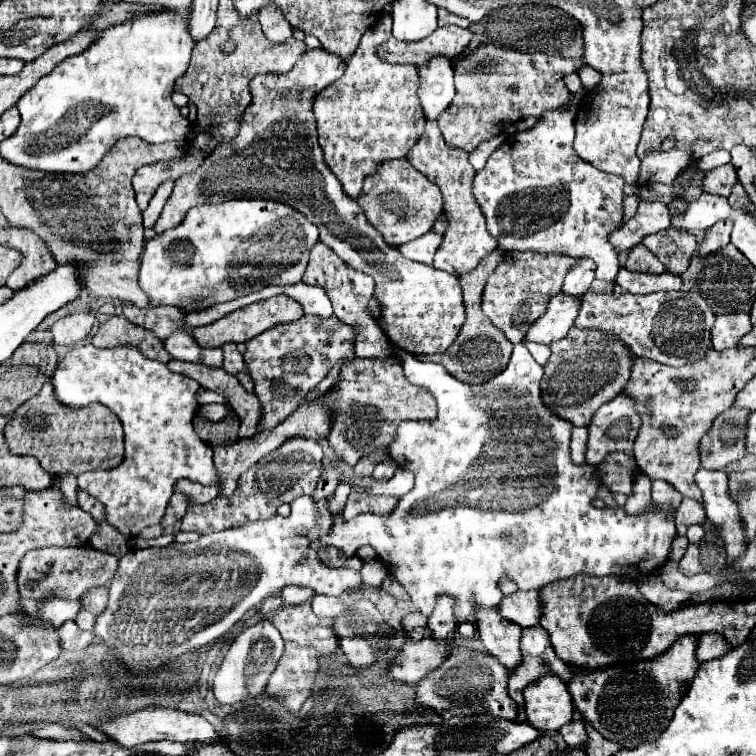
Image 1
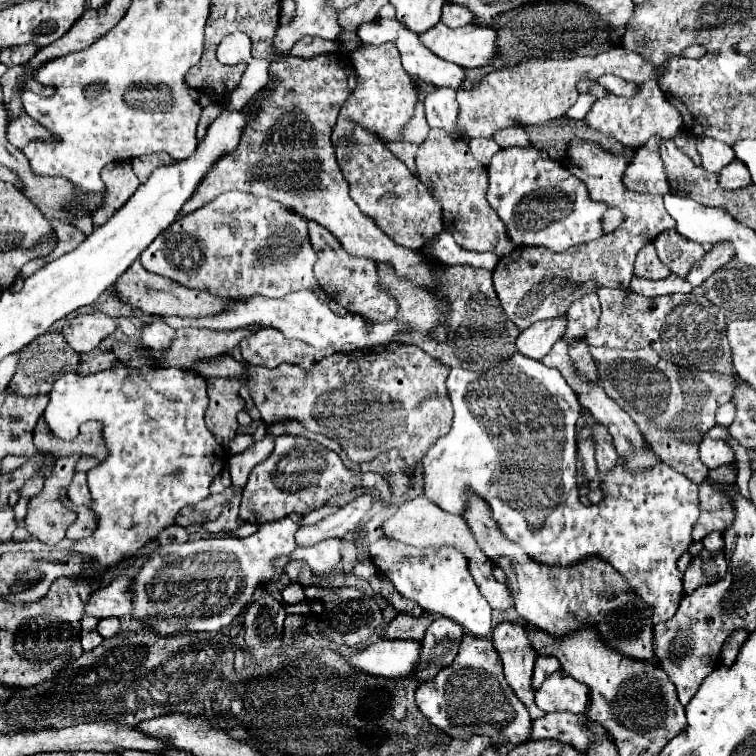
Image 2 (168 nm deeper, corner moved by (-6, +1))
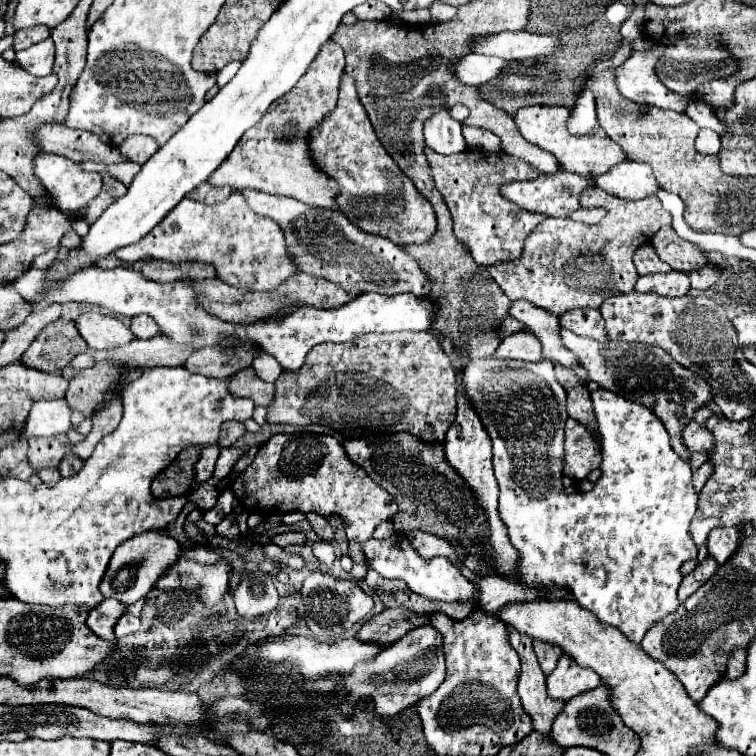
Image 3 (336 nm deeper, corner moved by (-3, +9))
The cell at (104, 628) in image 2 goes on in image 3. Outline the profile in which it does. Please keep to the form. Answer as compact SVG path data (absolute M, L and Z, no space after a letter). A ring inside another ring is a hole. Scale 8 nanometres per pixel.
M125 613L123 617L119 617L119 621L115 623L115 637L121 639L125 635L133 635L137 629L139 629L139 617L131 615L131 613Z

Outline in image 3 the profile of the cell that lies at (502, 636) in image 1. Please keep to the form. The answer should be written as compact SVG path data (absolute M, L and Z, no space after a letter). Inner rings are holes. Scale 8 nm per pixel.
M507 625L509 631L509 645L517 651L521 659L521 673L517 681L517 691L521 695L523 709L529 713L533 719L533 729L549 735L553 719L559 715L559 709L563 709L563 701L549 699L545 693L545 675L539 669L537 657L531 647L531 637L517 633Z

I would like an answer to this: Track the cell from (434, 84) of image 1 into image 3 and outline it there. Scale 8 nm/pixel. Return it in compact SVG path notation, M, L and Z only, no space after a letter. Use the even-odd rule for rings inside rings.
M447 109L437 111L425 121L425 143L441 155L453 155L467 149L461 135L461 123L455 121Z

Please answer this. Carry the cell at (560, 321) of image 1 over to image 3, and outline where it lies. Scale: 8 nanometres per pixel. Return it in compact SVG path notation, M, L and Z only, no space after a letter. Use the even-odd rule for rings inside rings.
M519 331L519 333L511 333L507 335L497 351L495 351L497 359L519 359L519 361L539 361L541 357L541 345L539 339L531 333L531 331Z

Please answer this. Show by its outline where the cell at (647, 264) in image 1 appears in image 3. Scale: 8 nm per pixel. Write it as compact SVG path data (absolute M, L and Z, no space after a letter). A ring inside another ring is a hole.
M643 243L635 255L633 255L633 261L635 261L635 267L637 267L637 273L639 275L647 275L647 273L667 273L671 267L667 263L663 263L653 245L651 243Z

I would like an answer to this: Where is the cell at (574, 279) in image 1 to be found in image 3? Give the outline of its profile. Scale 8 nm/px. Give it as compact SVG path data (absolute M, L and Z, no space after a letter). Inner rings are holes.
M573 309L567 311L559 317L561 327L571 329L575 335L583 335L583 337L593 337L597 341L607 341L605 335L605 321L601 317L601 313L597 309Z

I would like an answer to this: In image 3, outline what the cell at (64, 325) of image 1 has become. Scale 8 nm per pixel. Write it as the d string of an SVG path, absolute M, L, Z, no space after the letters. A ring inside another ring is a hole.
M95 311L79 315L75 319L75 325L79 327L79 335L91 349L115 349L135 339L131 329L123 321Z

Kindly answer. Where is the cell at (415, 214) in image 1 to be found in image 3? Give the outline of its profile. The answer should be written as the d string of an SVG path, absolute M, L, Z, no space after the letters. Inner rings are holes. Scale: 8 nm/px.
M347 75L341 79L337 107L311 133L311 157L339 183L339 207L359 229L381 235L395 245L421 243L435 233L437 217L431 203L415 189L413 181L395 165L393 157L375 137L369 117L359 103L355 83Z

